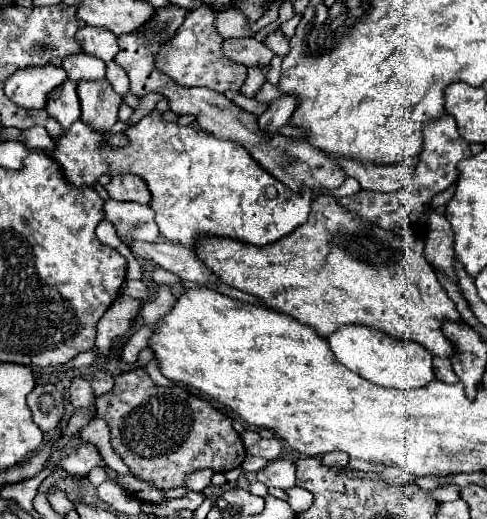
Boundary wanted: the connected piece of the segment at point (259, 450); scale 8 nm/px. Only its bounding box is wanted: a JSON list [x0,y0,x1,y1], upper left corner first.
[247,437,283,461]

